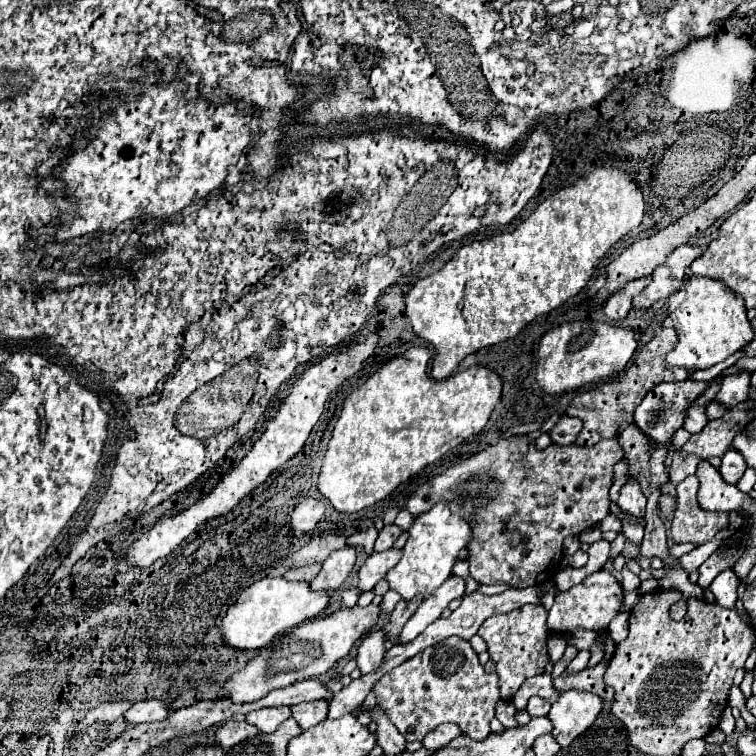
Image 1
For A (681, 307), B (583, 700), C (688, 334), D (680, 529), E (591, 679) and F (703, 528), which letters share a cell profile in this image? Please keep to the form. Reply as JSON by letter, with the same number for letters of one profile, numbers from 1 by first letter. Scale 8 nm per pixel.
{"A":1,"B":2,"C":1,"D":3,"E":4,"F":3}

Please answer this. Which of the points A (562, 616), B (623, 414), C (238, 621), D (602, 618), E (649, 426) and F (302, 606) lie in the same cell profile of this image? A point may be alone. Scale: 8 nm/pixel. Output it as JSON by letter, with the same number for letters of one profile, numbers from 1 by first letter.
{"A":1,"B":2,"C":3,"D":1,"E":4,"F":3}

